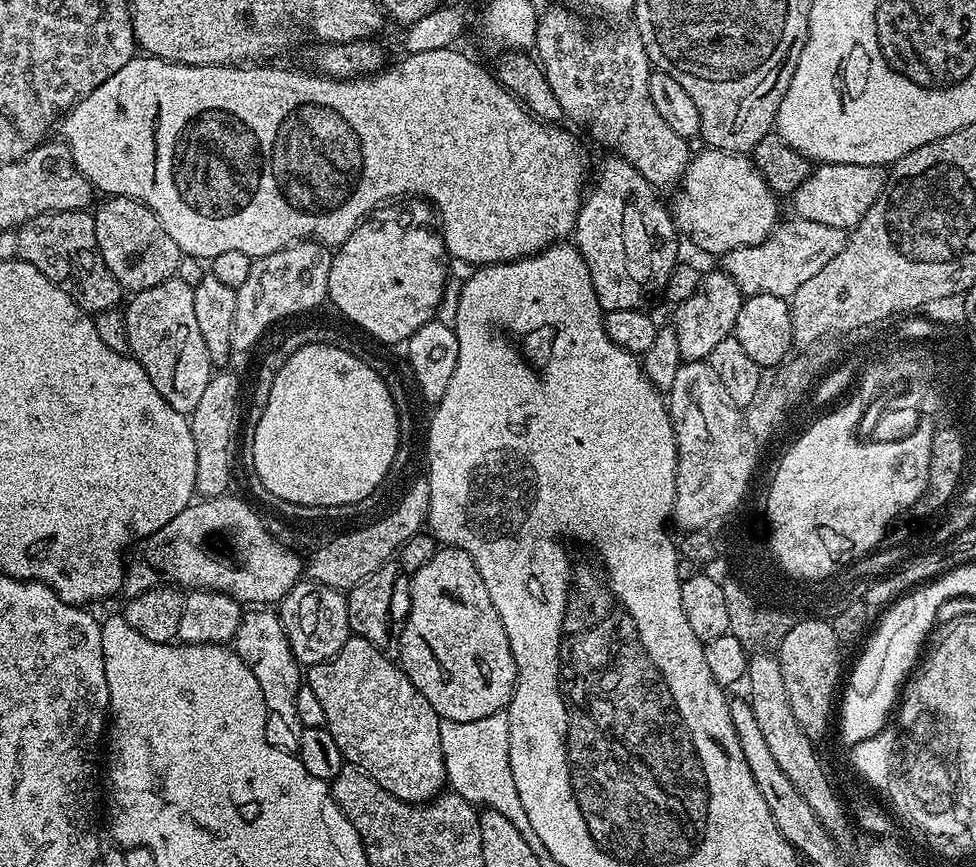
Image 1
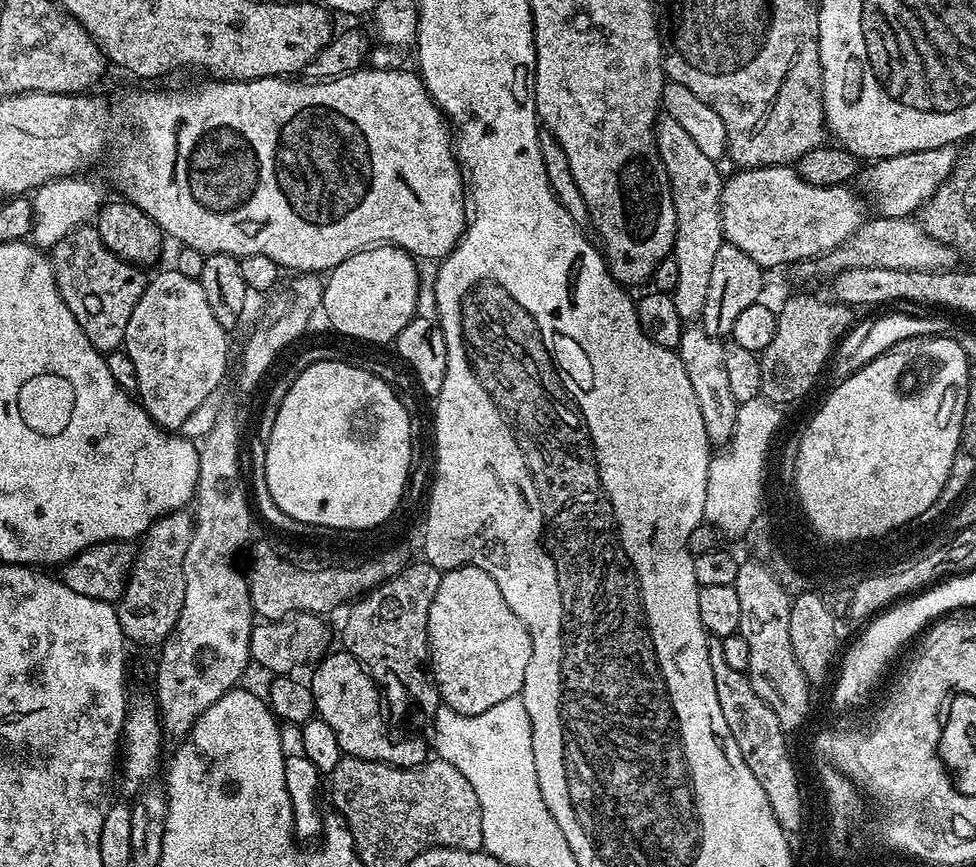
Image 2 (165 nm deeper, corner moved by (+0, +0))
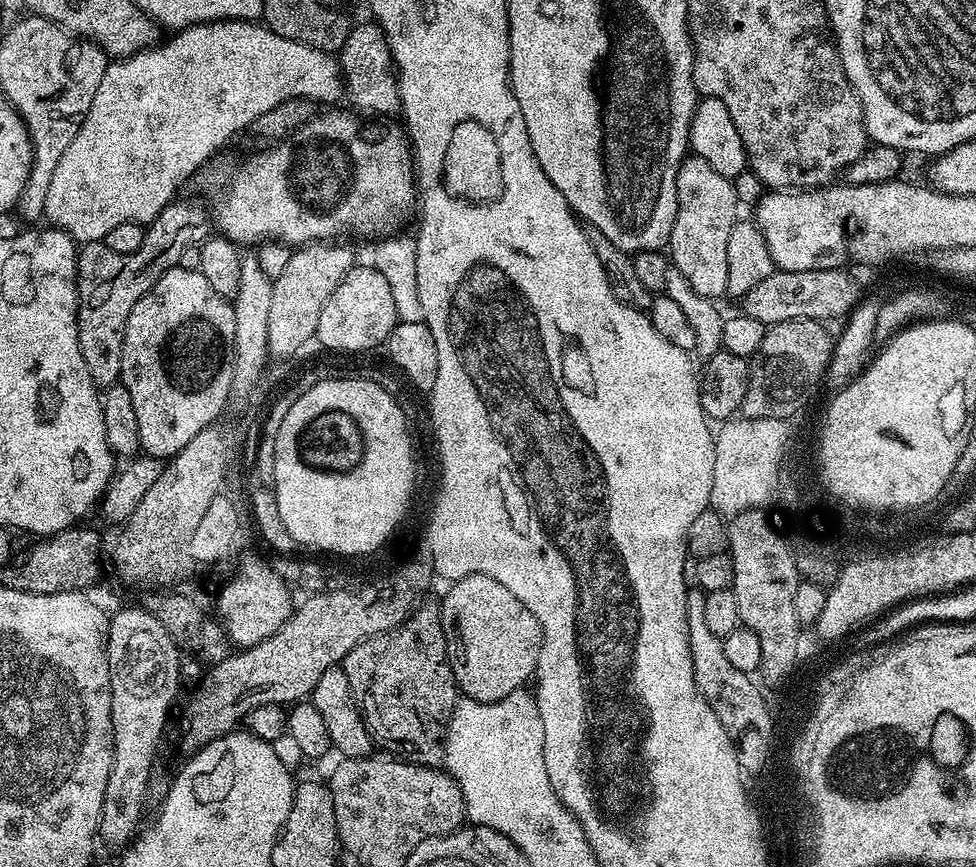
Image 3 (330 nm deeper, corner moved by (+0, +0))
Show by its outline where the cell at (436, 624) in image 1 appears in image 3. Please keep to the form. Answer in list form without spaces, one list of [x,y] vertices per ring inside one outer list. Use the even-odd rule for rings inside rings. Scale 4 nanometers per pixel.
[[[486,574],[461,576],[451,585],[440,604],[440,621],[448,636],[448,661],[452,663],[456,687],[463,695],[480,702],[494,702],[506,694],[519,692],[533,679],[538,666],[538,656],[544,645],[544,634],[538,618],[494,578]]]

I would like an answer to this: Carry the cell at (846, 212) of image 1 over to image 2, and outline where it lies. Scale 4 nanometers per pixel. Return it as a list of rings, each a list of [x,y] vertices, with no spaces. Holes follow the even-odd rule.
[[[955,147],[935,148],[925,152],[907,152],[891,156],[885,160],[869,163],[859,173],[859,191],[876,203],[876,208],[884,218],[908,218],[919,213],[931,196],[943,186],[956,166],[958,152]]]

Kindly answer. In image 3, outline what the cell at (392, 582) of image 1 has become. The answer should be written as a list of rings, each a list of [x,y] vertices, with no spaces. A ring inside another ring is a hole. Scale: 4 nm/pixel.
[[[421,603],[396,631],[354,646],[342,667],[373,737],[385,740],[389,753],[410,764],[440,768],[458,689],[448,661],[448,636],[440,621],[440,604],[428,603]]]

